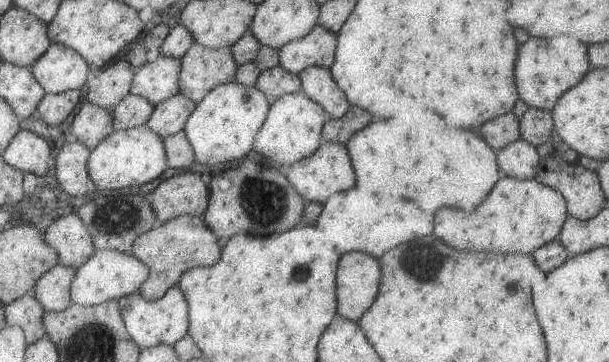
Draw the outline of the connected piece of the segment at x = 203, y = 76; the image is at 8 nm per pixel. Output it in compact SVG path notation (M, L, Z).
M196 43L182 62L181 94L197 105L220 85L237 82L240 66L230 47L211 49Z

